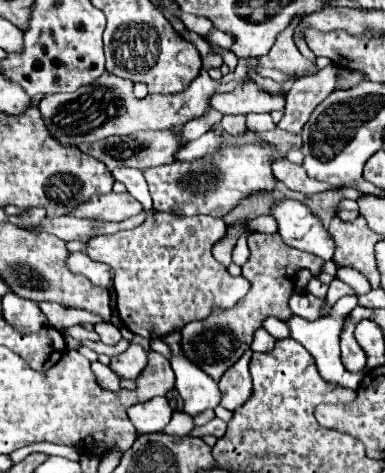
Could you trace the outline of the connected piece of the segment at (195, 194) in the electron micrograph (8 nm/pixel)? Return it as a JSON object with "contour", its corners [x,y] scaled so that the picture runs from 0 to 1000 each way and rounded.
{"contour":[[[727,268],[665,281],[665,298],[644,307],[592,307],[561,328],[509,336],[509,340],[457,340],[447,349],[395,353],[374,362],[400,425],[400,446],[468,446],[468,455],[592,455],[623,425],[660,408],[696,408],[717,395],[717,374],[706,370],[706,345],[738,336],[764,311],[779,311],[784,294],[774,281],[732,277]]]}

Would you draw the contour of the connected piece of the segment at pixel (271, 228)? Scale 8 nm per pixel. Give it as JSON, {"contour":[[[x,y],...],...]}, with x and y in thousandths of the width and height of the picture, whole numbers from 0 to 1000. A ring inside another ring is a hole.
{"contour":[[[665,459],[660,467],[644,471],[644,480],[655,488],[681,488],[681,493],[712,493],[712,488],[722,488],[722,476],[717,476],[712,459]]]}

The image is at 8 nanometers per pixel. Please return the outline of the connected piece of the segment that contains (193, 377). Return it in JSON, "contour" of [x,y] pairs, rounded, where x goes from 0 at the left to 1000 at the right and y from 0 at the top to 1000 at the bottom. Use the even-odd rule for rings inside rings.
{"contour":[[[457,696],[436,704],[421,721],[442,738],[442,767],[457,793],[457,827],[478,844],[478,869],[488,877],[514,877],[530,865],[556,865],[571,852],[577,831],[566,822],[566,810],[551,805],[478,751],[468,717],[468,700]]]}

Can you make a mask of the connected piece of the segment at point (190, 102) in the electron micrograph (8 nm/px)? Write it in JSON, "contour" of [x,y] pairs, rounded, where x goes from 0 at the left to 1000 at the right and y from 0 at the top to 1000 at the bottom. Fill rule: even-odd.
{"contour":[[[623,125],[613,150],[597,150],[571,171],[545,167],[545,159],[525,146],[519,159],[494,175],[488,192],[462,201],[384,201],[379,209],[343,205],[343,175],[332,167],[312,167],[291,154],[260,159],[244,175],[208,184],[192,197],[145,197],[130,205],[114,205],[104,214],[104,239],[119,256],[125,277],[151,294],[156,302],[208,307],[208,302],[244,302],[260,294],[275,294],[286,285],[338,285],[343,277],[395,273],[395,277],[457,277],[468,285],[468,268],[478,260],[525,247],[540,235],[540,209],[561,197],[597,197],[623,175],[644,171],[644,125]]]}

